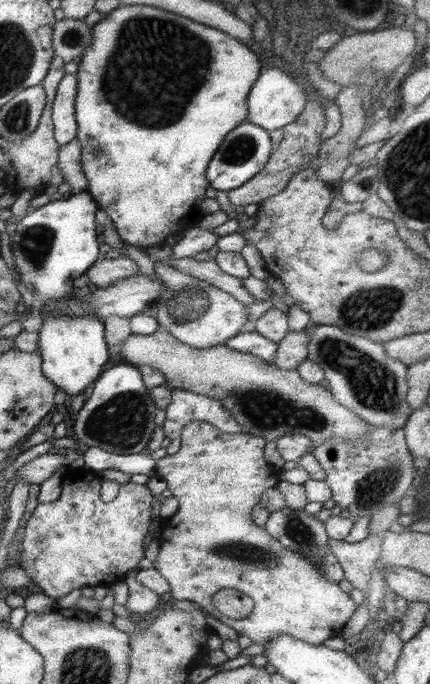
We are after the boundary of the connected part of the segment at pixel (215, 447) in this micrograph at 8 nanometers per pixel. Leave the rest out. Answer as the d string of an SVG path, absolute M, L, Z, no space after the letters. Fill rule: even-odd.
M193 421L183 426L177 452L156 461L157 477L165 481L178 507L173 515L160 520L159 553L152 563L153 569L167 581L171 602L187 600L198 604L217 622L247 636L255 644L267 644L277 634L289 634L307 644L321 645L323 640L341 634L342 627L358 606L339 589L337 583L329 581L316 564L283 547L267 534L264 527L255 526L252 521L251 509L258 504L261 492L279 482L277 470L263 459L265 443L263 437L250 436L245 432L223 433L205 422ZM223 588L240 590L253 601L252 611L244 619L222 618L211 604L213 593Z

